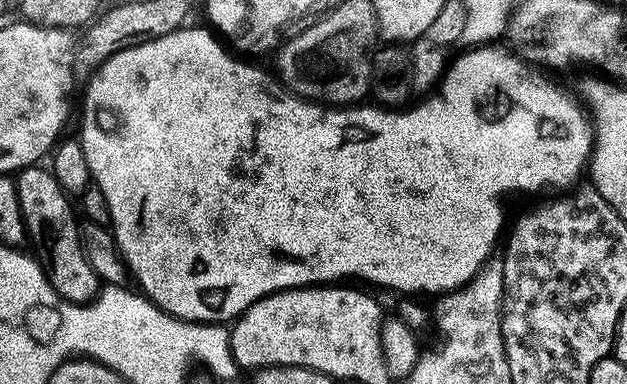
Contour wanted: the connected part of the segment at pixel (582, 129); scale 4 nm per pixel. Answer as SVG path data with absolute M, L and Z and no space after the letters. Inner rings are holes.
M183 27L183 28L181 28L181 29L179 29L179 30L177 30L177 32L176 32L176 33L172 33L172 34L168 34L168 35L166 35L166 36L165 36L165 37L164 37L164 38L158 38L158 39L157 39L157 40L156 40L156 41L150 41L150 40L148 40L148 41L147 41L147 42L145 42L145 43L144 43L144 44L143 44L143 45L136 45L136 46L134 46L134 47L133 47L133 48L132 48L132 49L126 49L126 50L122 50L122 51L121 51L121 52L120 52L120 53L118 53L118 54L114 54L114 55L113 55L113 57L112 57L112 58L111 58L111 59L109 59L109 61L107 61L107 62L105 62L105 64L104 64L104 65L102 65L102 66L101 66L101 67L100 67L100 68L99 68L99 69L98 69L98 72L97 72L97 73L96 73L96 74L95 74L95 76L97 76L97 77L96 77L96 78L94 78L94 79L93 79L93 81L92 81L92 82L90 82L90 83L89 83L89 85L88 85L88 98L86 98L86 99L85 99L85 101L84 101L84 130L82 130L82 131L81 131L81 133L78 133L78 140L79 140L79 141L81 141L81 143L82 143L82 144L84 144L84 150L85 150L85 151L86 151L86 163L90 163L90 171L91 171L91 172L92 172L92 179L93 179L93 182L95 182L95 184L96 184L96 185L97 185L97 186L99 186L99 187L100 187L100 189L101 189L101 193L102 193L102 195L104 195L104 196L105 196L105 202L106 202L106 203L107 203L107 205L108 205L108 216L109 216L109 218L110 218L110 232L111 232L111 234L112 234L112 236L113 236L113 237L114 237L114 238L115 238L115 241L116 241L116 247L117 247L117 250L118 250L118 252L119 252L119 254L120 254L120 256L121 256L121 257L123 257L123 258L124 258L124 263L125 263L125 265L127 265L127 266L128 266L128 272L129 272L129 274L131 274L131 276L132 276L132 277L133 277L133 278L134 278L134 281L137 281L137 283L138 283L138 284L140 284L140 286L138 286L138 289L139 289L139 292L140 292L140 293L141 293L141 294L143 294L143 296L145 296L145 297L147 297L147 298L148 298L148 300L149 300L149 301L151 301L151 302L152 302L152 304L154 304L154 305L156 305L156 306L158 306L158 308L159 308L159 309L160 309L160 310L161 310L161 311L163 311L163 312L164 312L164 313L169 313L169 314L170 314L170 316L172 316L172 317L177 317L177 319L179 319L179 321L191 321L191 322L193 322L193 323L232 323L232 322L235 322L235 321L236 321L236 320L237 320L237 319L238 319L238 318L240 318L240 316L242 316L242 314L244 314L244 313L245 313L245 312L246 312L246 310L248 310L248 309L249 309L249 308L250 308L250 307L254 307L254 303L258 303L258 302L259 302L259 301L261 301L261 300L262 300L262 299L266 299L266 298L267 298L267 297L269 297L269 296L270 296L270 295L274 295L274 294L275 294L275 293L284 293L284 292L285 292L285 291L287 291L287 290L288 290L288 289L311 289L311 288L313 288L313 287L332 287L332 286L335 286L335 285L336 285L336 284L337 284L337 283L344 283L344 282L347 282L347 281L344 281L344 280L346 280L346 279L347 279L347 277L357 277L357 279L358 279L358 280L360 280L360 281L369 281L369 283L370 283L370 284L372 284L372 285L381 285L381 287L382 287L382 288L384 288L384 289L393 289L393 291L394 291L394 292L396 292L396 293L408 293L408 294L404 294L404 295L420 295L420 294L416 294L416 293L436 293L436 294L435 294L435 295L443 295L443 294L446 294L446 293L454 293L454 292L456 292L456 290L458 290L458 289L462 289L462 288L464 288L464 286L465 286L465 285L468 285L468 284L470 284L470 282L471 282L471 281L472 281L472 280L473 280L473 279L475 279L475 278L476 278L476 277L477 277L477 275L478 275L478 274L480 274L480 271L481 271L481 269L483 269L483 268L484 268L484 266L485 266L485 265L487 265L487 264L488 264L488 262L489 262L489 261L491 261L491 260L493 260L493 257L494 257L494 254L495 254L495 253L492 253L492 252L494 252L494 251L495 251L495 249L496 249L496 244L498 244L498 243L499 243L499 241L500 241L500 236L502 236L502 237L501 237L501 241L502 241L502 238L503 238L503 237L504 237L504 236L505 236L505 233L506 233L506 225L505 225L505 229L504 229L504 205L503 205L503 203L502 203L502 202L500 202L500 200L502 200L502 199L503 199L503 197L508 197L508 196L510 196L510 195L511 195L511 193L540 193L540 192L542 192L542 191L543 191L543 189L564 189L564 190L560 190L560 191L568 191L568 190L571 190L571 189L572 189L572 188L573 188L573 186L575 186L575 185L576 185L576 184L577 184L577 182L576 182L576 183L575 183L575 181L576 181L576 180L578 180L578 179L579 179L579 177L580 177L580 172L582 172L582 171L583 171L583 169L584 169L584 172L585 172L585 169L586 169L586 166L587 166L587 165L588 165L588 164L589 164L589 161L590 161L590 158L591 158L591 155L592 155L592 150L593 150L593 148L594 148L594 129L593 129L593 126L592 126L592 125L591 125L591 124L590 124L590 121L589 121L589 118L588 118L588 117L587 117L587 116L586 116L586 113L585 113L585 110L584 110L584 109L583 109L583 108L582 108L582 105L581 105L581 102L580 102L580 101L579 101L579 100L577 100L577 101L578 101L578 102L576 102L576 101L575 101L575 99L574 99L574 98L572 98L572 97L571 97L571 95L570 95L570 94L568 94L568 93L567 93L567 91L566 91L566 90L564 90L564 89L559 89L559 87L558 87L558 86L556 86L556 85L555 85L555 83L554 83L554 82L552 82L552 81L547 81L547 79L546 79L546 78L544 78L544 77L540 77L540 78L538 78L538 79L537 79L537 81L536 81L536 97L516 97L516 98L512 98L512 97L508 97L508 96L510 96L510 95L511 95L511 93L512 93L512 85L511 85L511 83L510 83L510 82L508 82L508 53L507 53L507 51L506 51L506 50L504 50L504 49L496 49L496 48L500 48L500 47L476 47L476 48L473 48L473 49L472 49L472 50L471 50L471 51L468 51L468 52L472 52L472 53L468 53L468 54L466 54L466 55L465 55L465 57L464 57L464 58L462 58L462 59L461 59L461 61L460 61L460 62L458 62L458 63L457 63L457 65L456 65L456 66L454 66L454 64L453 64L453 65L452 65L452 66L451 66L451 69L450 69L450 74L451 74L451 73L452 73L452 78L450 78L450 79L449 79L449 81L448 81L448 82L446 82L446 83L445 83L445 85L444 85L444 86L442 86L442 87L441 87L441 89L440 89L440 94L438 94L438 95L437 95L437 97L432 97L432 98L430 98L430 99L429 99L429 101L424 101L424 102L422 102L422 103L421 103L421 105L420 105L420 106L418 106L418 107L417 107L417 109L408 109L408 110L406 110L406 111L405 111L405 113L387 113L387 111L386 111L386 110L384 110L384 109L375 109L375 107L374 107L374 106L372 106L372 105L368 105L368 104L369 104L369 103L361 103L361 104L359 104L359 105L357 105L357 106L355 106L355 107L325 107L325 106L324 106L324 105L323 105L323 104L320 104L320 103L317 103L317 102L315 102L315 101L313 101L313 100L311 100L311 99L305 99L305 98L303 98L303 97L301 97L301 96L299 96L299 95L297 95L297 94L295 94L295 93L293 93L293 92L291 92L291 91L289 91L289 90L288 90L288 89L287 89L287 88L285 88L285 86L284 86L284 85L283 85L283 84L281 84L281 82L280 82L280 81L279 81L279 80L277 80L277 78L276 78L276 77L275 77L275 76L273 76L273 77L274 77L274 78L272 78L272 77L271 77L271 75L270 75L270 74L268 74L268 73L263 73L263 71L262 71L262 70L260 70L260 69L259 69L259 67L258 67L258 66L256 66L256 65L247 65L247 63L246 63L246 62L244 62L244 61L239 61L239 59L238 59L238 58L240 58L240 57L239 57L239 56L237 56L237 54L236 54L236 53L235 53L235 52L232 52L232 53L233 53L233 54L232 54L232 53L227 53L227 51L226 51L226 50L224 50L224 45L225 45L225 42L224 42L224 41L223 41L223 40L221 40L221 38L220 38L220 37L219 37L219 36L217 36L217 34L216 34L216 33L215 33L215 32L212 32L212 33L207 33L207 31L206 31L206 30L204 30L204 29L190 29L190 27Z

